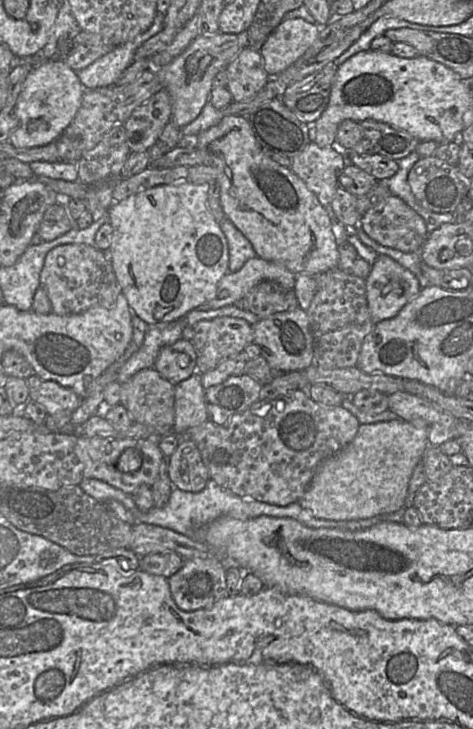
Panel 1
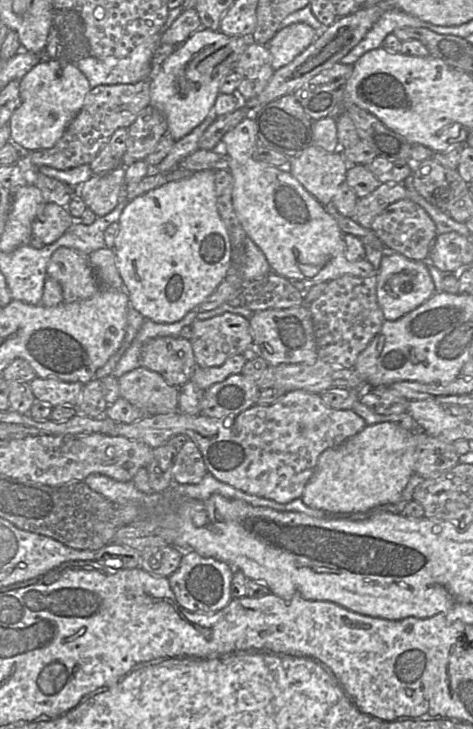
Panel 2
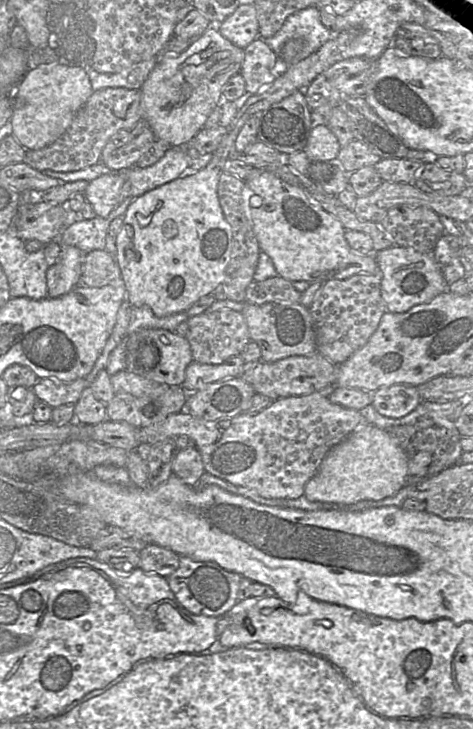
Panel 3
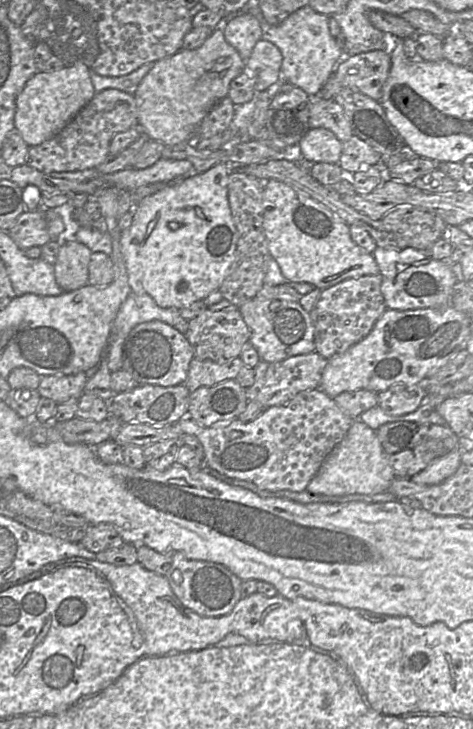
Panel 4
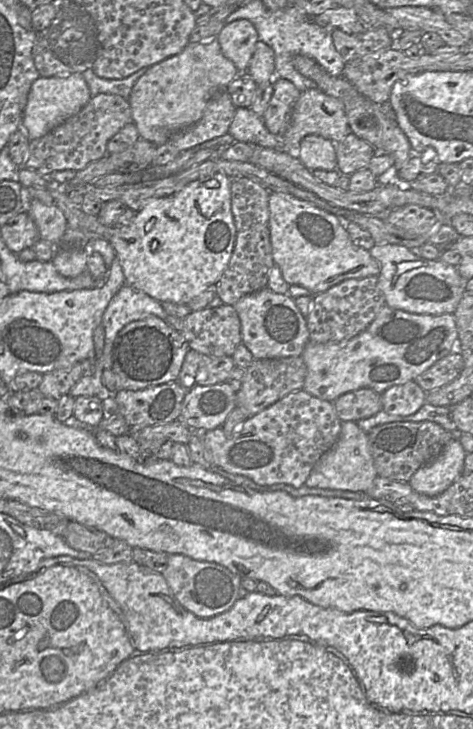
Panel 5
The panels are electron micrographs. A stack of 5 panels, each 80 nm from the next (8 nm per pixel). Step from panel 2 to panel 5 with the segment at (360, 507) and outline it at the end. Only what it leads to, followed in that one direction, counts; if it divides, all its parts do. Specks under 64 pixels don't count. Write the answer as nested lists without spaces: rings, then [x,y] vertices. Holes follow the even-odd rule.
[[[355,421],[342,422],[335,444],[314,465],[304,483],[307,487],[366,492],[377,477],[373,457],[369,449],[368,434]]]

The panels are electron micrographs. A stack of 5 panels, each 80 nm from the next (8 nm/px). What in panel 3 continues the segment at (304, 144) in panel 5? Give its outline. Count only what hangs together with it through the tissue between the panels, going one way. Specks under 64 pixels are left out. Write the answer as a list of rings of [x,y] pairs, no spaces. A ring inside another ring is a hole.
[[[318,124],[311,129],[303,151],[311,162],[328,162],[337,158],[340,149],[341,146],[334,133],[326,125]]]

